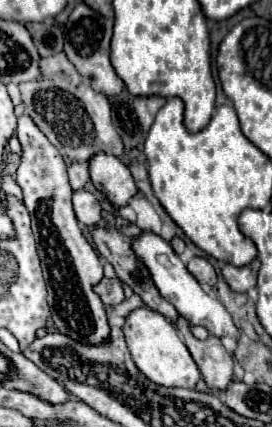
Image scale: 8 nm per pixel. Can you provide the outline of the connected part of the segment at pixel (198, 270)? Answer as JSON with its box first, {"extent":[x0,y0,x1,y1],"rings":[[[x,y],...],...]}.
{"extent":[186,258,216,288],"rings":[[[192,258],[186,268],[204,288],[212,288],[216,284],[216,272],[206,258]]]}

